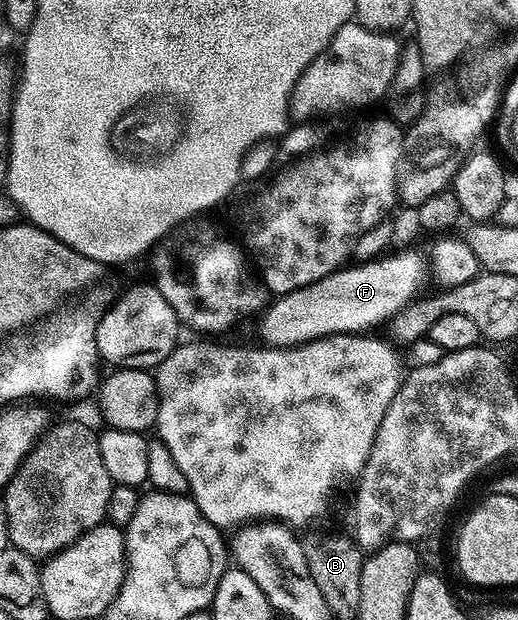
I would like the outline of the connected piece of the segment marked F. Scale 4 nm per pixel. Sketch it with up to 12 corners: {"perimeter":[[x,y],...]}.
{"perimeter":[[383,254],[277,296],[261,342],[383,326],[419,294],[423,256]]}

